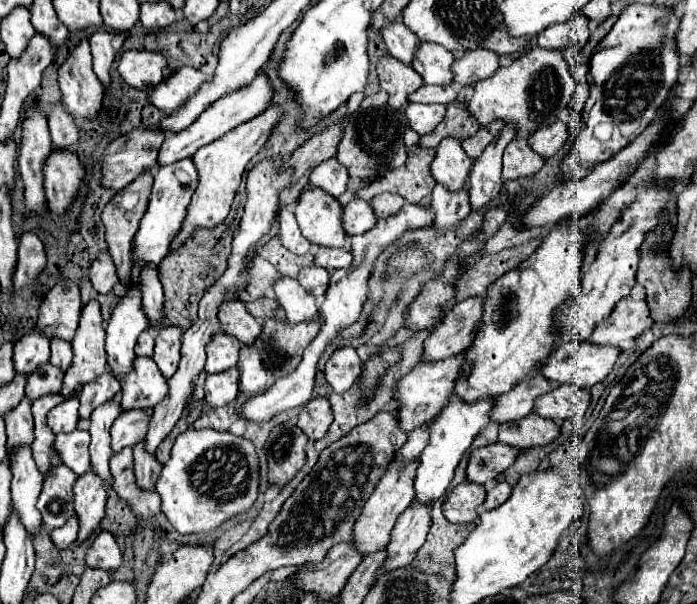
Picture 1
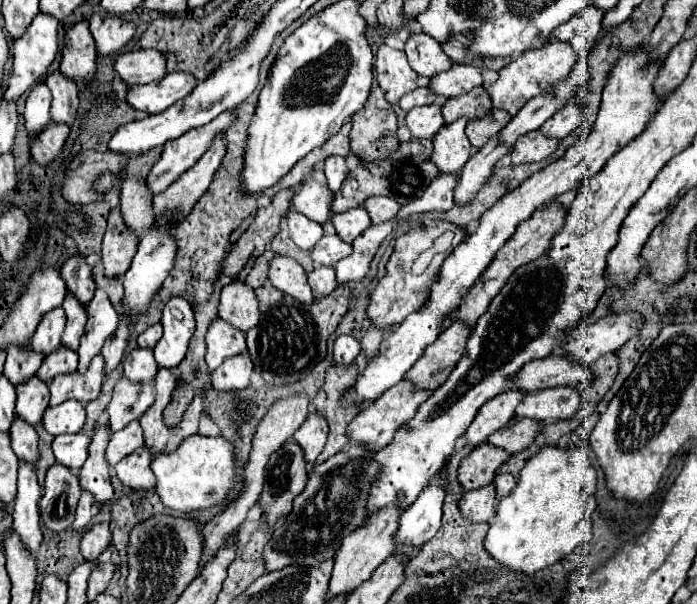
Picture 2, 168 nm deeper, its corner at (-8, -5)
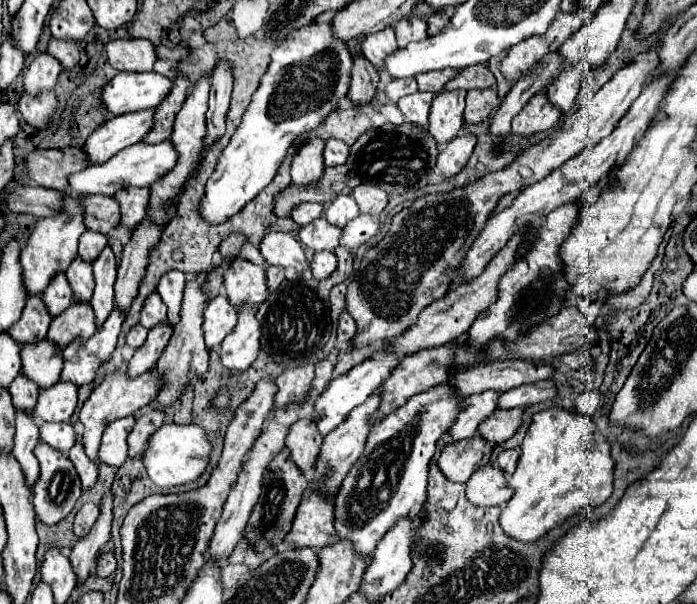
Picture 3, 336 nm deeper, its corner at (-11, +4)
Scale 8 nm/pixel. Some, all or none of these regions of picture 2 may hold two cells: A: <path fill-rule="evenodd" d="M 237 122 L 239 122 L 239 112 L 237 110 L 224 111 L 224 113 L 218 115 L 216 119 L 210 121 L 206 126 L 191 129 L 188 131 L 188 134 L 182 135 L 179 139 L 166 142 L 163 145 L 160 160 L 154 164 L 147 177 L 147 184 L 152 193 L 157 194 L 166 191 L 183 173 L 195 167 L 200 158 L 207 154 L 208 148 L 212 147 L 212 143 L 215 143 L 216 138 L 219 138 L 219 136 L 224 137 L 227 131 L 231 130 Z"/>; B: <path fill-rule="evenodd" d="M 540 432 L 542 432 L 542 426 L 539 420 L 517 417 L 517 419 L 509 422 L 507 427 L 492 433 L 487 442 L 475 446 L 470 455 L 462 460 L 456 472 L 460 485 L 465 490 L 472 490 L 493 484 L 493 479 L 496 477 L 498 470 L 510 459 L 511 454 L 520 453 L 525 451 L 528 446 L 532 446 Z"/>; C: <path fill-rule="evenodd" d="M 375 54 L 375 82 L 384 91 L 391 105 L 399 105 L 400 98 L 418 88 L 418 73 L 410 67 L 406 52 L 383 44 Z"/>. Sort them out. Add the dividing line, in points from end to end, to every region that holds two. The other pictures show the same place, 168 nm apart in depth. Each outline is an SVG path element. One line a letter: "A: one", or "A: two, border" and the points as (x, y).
A: one
B: two, border (486, 442), (499, 446), (510, 454)
C: one

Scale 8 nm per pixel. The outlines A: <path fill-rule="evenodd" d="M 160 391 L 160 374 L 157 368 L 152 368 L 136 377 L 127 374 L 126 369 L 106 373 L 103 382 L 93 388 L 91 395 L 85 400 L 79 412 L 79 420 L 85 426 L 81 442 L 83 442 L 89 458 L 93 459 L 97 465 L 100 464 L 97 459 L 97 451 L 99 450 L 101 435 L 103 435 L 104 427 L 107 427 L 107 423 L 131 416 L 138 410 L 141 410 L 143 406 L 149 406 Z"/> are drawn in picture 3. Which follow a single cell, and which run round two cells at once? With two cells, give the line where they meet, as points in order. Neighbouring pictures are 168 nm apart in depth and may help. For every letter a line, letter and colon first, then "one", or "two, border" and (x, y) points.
A: one

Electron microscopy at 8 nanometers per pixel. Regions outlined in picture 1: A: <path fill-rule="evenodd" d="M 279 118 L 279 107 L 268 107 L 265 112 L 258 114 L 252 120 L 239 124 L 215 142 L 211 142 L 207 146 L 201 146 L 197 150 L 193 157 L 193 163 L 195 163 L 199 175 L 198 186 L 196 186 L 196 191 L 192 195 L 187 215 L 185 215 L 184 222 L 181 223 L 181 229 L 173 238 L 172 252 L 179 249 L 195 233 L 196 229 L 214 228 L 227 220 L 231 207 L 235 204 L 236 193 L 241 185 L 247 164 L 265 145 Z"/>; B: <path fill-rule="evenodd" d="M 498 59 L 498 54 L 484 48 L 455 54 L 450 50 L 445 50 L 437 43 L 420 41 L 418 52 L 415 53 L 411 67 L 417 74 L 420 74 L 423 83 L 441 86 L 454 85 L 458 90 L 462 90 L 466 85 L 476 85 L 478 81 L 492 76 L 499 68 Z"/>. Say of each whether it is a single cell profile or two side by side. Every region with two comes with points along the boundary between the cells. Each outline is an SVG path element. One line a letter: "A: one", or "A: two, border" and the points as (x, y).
A: one
B: two, border (456, 54), (450, 67), (452, 73), (451, 84)

